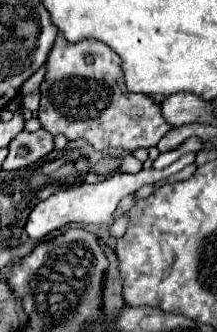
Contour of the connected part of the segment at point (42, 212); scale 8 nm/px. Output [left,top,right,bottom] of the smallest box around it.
[25,153,195,239]

